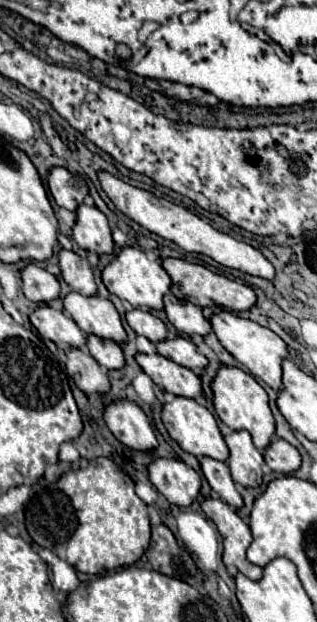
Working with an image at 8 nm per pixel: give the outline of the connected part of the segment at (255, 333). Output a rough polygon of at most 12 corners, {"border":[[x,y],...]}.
{"border":[[227,309],[211,315],[221,345],[271,389],[285,341]]}

